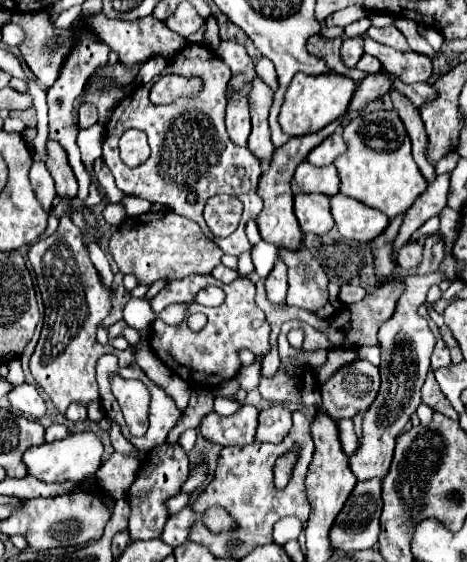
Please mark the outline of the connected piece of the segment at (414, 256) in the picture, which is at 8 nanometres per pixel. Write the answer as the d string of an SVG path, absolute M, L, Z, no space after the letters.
M407 242L399 254L399 266L405 270L417 268L421 264L421 252L423 248L419 246L419 242Z

